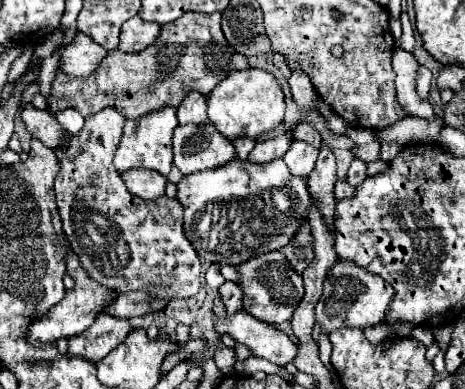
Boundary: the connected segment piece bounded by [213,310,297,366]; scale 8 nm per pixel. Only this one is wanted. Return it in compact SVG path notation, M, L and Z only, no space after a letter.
M235 312L227 314L227 318L215 316L215 330L223 336L229 334L235 342L245 344L253 356L265 358L277 366L285 366L287 362L293 362L297 354L297 344L275 326L257 320L249 312Z

